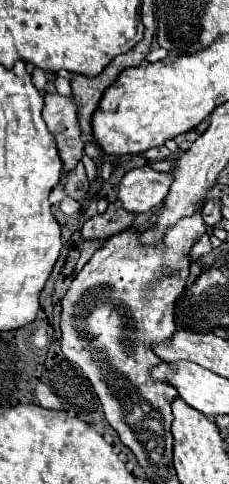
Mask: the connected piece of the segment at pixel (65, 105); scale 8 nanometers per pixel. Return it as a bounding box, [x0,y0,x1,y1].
[43,94,83,170]

